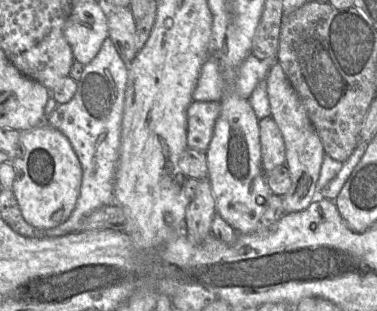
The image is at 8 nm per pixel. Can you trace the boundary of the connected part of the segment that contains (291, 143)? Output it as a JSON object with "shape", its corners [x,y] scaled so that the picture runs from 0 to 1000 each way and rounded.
{"shape":[[[737,199],[716,219],[703,264],[716,373],[745,424],[756,469],[756,531],[772,566],[772,601],[748,633],[751,662],[759,685],[801,678],[836,643],[836,633],[846,633],[838,588],[862,495],[857,463],[820,386],[806,338]]]}

